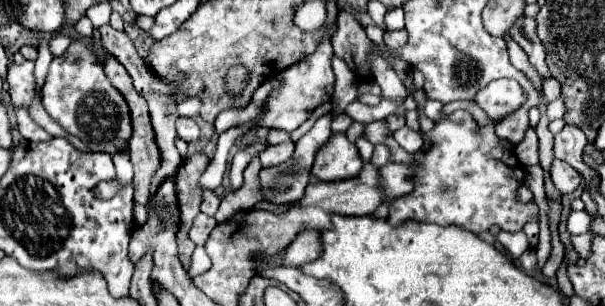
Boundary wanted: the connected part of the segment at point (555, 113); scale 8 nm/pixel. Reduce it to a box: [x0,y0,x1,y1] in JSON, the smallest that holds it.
[548,95,566,121]

